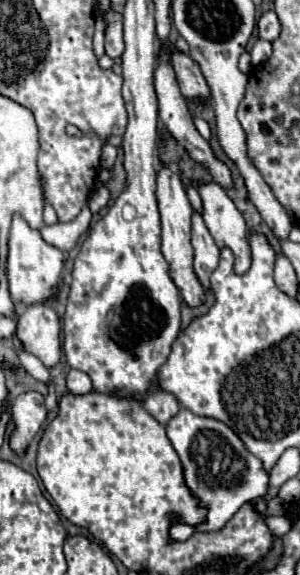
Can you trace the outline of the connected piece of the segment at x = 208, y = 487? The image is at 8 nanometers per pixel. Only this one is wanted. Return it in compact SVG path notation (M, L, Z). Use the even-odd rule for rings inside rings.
M181 409L167 423L167 437L181 457L185 469L185 483L201 499L201 505L209 507L207 523L189 527L183 523L171 525L171 539L185 541L195 531L217 531L221 529L233 513L247 501L263 497L269 489L269 475L261 467L261 461L247 451L243 441L221 421L211 417L199 417L189 409Z

